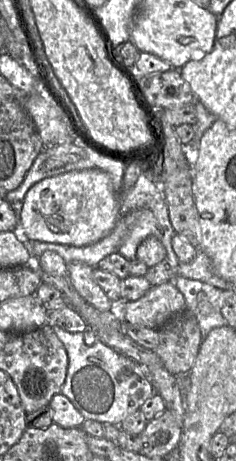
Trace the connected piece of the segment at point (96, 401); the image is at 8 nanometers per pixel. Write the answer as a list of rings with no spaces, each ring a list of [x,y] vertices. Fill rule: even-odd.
[[[53,326],[53,331],[56,333],[57,337],[61,340],[61,342],[64,344],[65,349],[67,351],[68,355],[68,370],[67,370],[67,376],[65,383],[62,387],[61,394],[65,395],[69,400],[73,403],[73,405],[78,409],[78,411],[84,416],[85,419],[89,420],[95,420],[100,423],[104,424],[113,424],[116,426],[119,426],[119,424],[131,413],[136,412],[140,409],[140,407],[143,405],[143,403],[148,400],[149,398],[153,397],[157,394],[155,388],[153,387],[153,384],[151,383],[151,374],[149,372],[149,369],[146,365],[142,365],[138,363],[137,361],[119,353],[118,351],[114,350],[113,348],[106,345],[103,341],[101,341],[98,336],[91,330],[86,330],[84,332],[77,332],[77,333],[70,333],[68,331],[65,331],[61,329],[58,326]]]

